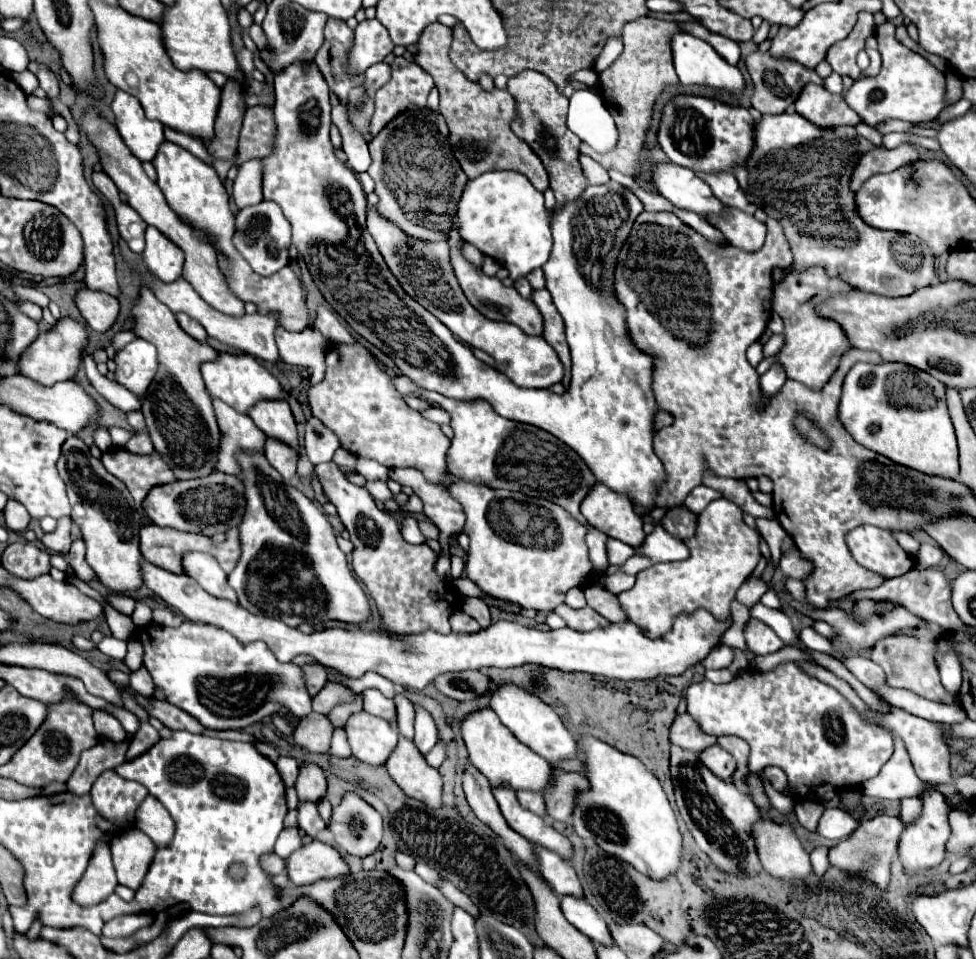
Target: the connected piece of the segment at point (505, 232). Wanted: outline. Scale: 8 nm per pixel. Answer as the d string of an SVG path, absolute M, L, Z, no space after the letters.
M485 172L469 180L457 206L457 218L461 236L505 266L513 280L525 278L549 258L553 242L543 194L519 172Z

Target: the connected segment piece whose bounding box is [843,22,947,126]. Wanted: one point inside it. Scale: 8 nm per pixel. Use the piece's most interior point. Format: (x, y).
(898, 91)

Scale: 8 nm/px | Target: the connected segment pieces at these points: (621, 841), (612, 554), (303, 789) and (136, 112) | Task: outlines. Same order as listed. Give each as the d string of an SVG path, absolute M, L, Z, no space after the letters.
M581 738L579 748L587 754L585 774L591 782L591 790L577 798L573 812L575 832L653 880L665 880L677 874L683 858L683 836L659 780L637 758L601 740Z
M607 538L605 550L607 550L609 564L623 564L623 562L633 554L633 548L627 546L627 544L623 544L623 542L617 540L617 538Z
M303 762L299 766L295 788L297 788L299 800L317 802L319 798L323 798L327 792L327 782L325 782L325 772L321 770L321 766L313 762Z
M117 90L111 108L117 120L117 130L127 148L141 162L151 162L157 154L159 144L165 140L163 138L165 126L161 126L161 122L157 120L145 118L141 102L137 102L137 98L133 98L131 94L125 94L123 90Z

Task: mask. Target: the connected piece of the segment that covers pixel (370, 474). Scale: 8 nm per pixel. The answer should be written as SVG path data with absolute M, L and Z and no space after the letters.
M359 458L357 460L357 472L363 474L367 480L383 480L383 482L389 480L389 470L385 466L381 466L379 462L375 462L375 460Z

